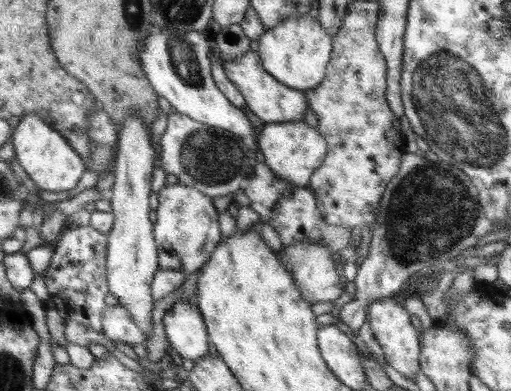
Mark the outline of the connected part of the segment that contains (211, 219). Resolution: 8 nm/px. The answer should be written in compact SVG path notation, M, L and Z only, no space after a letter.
M182 183L165 186L159 190L158 198L153 233L156 246L159 247L159 268L181 270L188 274L200 271L223 238L213 199Z

